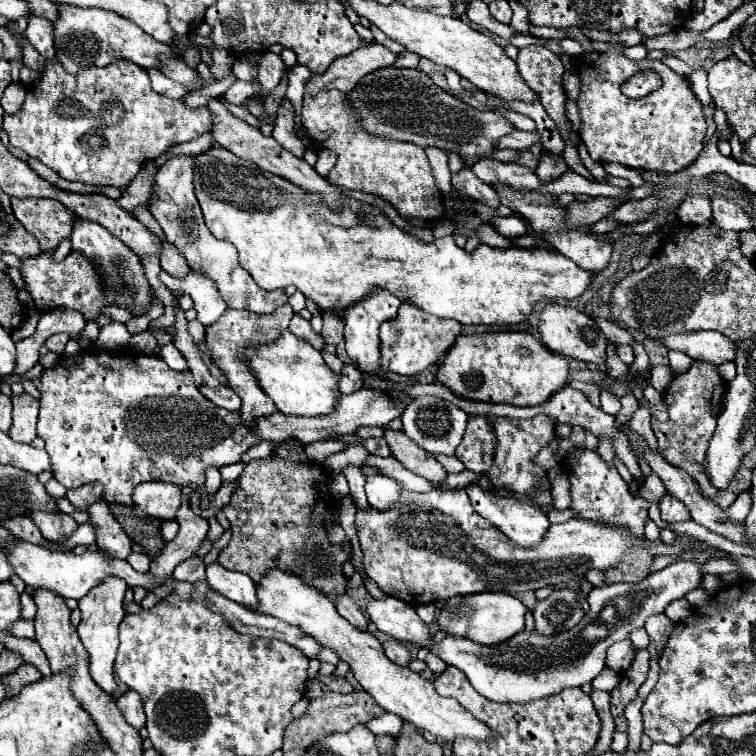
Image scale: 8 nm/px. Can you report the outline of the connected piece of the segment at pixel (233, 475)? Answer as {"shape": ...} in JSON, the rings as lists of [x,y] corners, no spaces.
{"shape":[[[239,461],[238,463],[220,468],[219,471],[223,474],[223,482],[237,480],[245,466],[246,464],[244,462]]]}

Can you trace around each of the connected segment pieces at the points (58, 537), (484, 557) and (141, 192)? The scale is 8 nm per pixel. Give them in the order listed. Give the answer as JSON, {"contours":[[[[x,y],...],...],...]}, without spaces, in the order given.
{"contours":[[[[32,513],[32,521],[40,529],[46,541],[64,541],[78,529],[78,523],[64,513]]],[[[464,489],[426,491],[426,493],[404,491],[400,493],[400,499],[384,511],[374,507],[368,509],[358,507],[354,527],[362,549],[362,565],[366,575],[374,579],[386,595],[398,597],[414,607],[432,603],[436,599],[450,599],[454,595],[468,595],[480,591],[520,593],[520,591],[536,591],[546,585],[568,583],[570,579],[584,575],[590,567],[604,571],[608,567],[618,565],[618,561],[630,551],[630,545],[634,543],[634,537],[630,537],[628,531],[622,529],[618,531],[618,527],[598,525],[596,521],[570,519],[560,525],[550,525],[546,529],[546,535],[536,547],[524,549],[520,545],[514,545],[510,539],[506,539],[506,535],[496,525],[490,525],[492,539],[480,539],[488,535],[484,533],[486,531],[484,521],[486,519],[472,509]]],[[[150,161],[150,165],[144,165],[140,173],[134,177],[134,181],[128,187],[124,187],[124,195],[116,203],[126,211],[132,211],[136,205],[148,205],[154,173],[156,173],[156,165]]]]}

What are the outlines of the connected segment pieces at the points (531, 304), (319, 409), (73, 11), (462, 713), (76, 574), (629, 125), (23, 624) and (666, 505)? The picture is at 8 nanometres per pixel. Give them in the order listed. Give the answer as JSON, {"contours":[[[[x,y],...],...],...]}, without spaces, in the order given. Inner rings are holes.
{"contours":[[[[216,145],[194,157],[194,191],[210,233],[234,243],[240,255],[240,265],[254,277],[258,287],[272,291],[294,285],[322,311],[346,311],[374,289],[384,289],[396,295],[402,303],[410,303],[436,317],[456,319],[462,325],[516,325],[530,317],[538,301],[580,297],[594,277],[562,253],[548,249],[494,249],[480,243],[480,247],[470,253],[460,249],[452,237],[424,243],[396,227],[374,205],[350,199],[342,209],[330,209],[318,195],[308,193],[270,171],[262,171],[254,163]]],[[[288,329],[280,333],[280,337],[272,343],[258,345],[256,349],[246,349],[242,353],[242,361],[250,367],[252,375],[258,379],[260,389],[276,403],[278,411],[290,415],[326,415],[332,413],[334,403],[338,401],[338,381],[322,359],[322,353],[316,351],[304,339],[298,339]]],[[[58,5],[58,19],[52,23],[54,27],[54,47],[56,59],[68,73],[78,73],[90,65],[106,67],[116,59],[132,61],[144,69],[158,69],[158,53],[172,53],[170,45],[154,41],[148,33],[142,33],[138,25],[118,17],[116,13],[104,9],[80,9],[70,5]]],[[[270,569],[256,583],[256,595],[258,595],[258,605],[252,607],[252,611],[272,615],[290,625],[296,625],[314,641],[318,641],[322,647],[336,651],[340,661],[350,665],[356,681],[364,687],[364,691],[368,691],[374,697],[374,701],[382,709],[398,715],[404,721],[410,721],[422,731],[430,731],[438,741],[444,739],[454,741],[456,735],[464,735],[480,741],[492,737],[490,729],[486,729],[484,723],[476,721],[476,717],[472,717],[466,709],[462,709],[458,701],[454,701],[452,697],[440,697],[434,685],[428,679],[420,677],[420,673],[414,673],[408,667],[400,667],[392,663],[384,655],[380,641],[372,633],[350,625],[344,617],[338,615],[334,603],[328,597],[324,597],[322,593],[318,593],[318,589],[300,581],[294,573]]],[[[16,541],[14,545],[4,547],[8,561],[14,567],[14,573],[30,587],[46,587],[54,593],[60,593],[62,597],[72,597],[72,599],[82,599],[94,585],[98,585],[104,577],[108,575],[118,575],[128,583],[128,587],[144,587],[150,589],[150,585],[158,585],[156,579],[150,573],[138,573],[134,571],[124,559],[106,559],[100,551],[86,551],[82,555],[74,555],[72,551],[48,551],[44,547],[26,543],[26,541]]],[[[604,51],[590,53],[588,57],[578,57],[576,71],[582,77],[582,95],[578,97],[580,137],[594,161],[614,159],[614,163],[620,165],[644,163],[626,167],[676,173],[698,157],[704,147],[706,121],[702,115],[702,105],[692,93],[690,81],[686,77],[674,73],[662,61],[632,61],[620,51]],[[646,69],[658,73],[662,87],[642,99],[628,99],[620,91],[620,85],[634,73]]],[[[20,619],[18,623],[12,625],[10,633],[16,635],[16,637],[34,637],[34,623],[32,623],[32,621],[22,621],[22,619]]],[[[668,493],[660,499],[660,511],[662,511],[662,521],[666,521],[666,523],[676,523],[676,521],[688,521],[690,519],[690,511],[686,509],[686,505],[682,505],[682,501],[674,499]]]]}

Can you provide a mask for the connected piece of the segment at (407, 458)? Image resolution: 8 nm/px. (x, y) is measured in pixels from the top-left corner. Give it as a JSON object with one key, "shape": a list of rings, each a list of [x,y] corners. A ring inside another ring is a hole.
{"shape":[[[386,429],[384,439],[388,441],[388,447],[390,447],[392,455],[408,471],[412,471],[412,473],[428,479],[434,487],[442,487],[442,483],[448,477],[448,473],[444,471],[444,467],[434,457],[428,457],[428,453],[422,447],[418,447],[404,431]]]}

